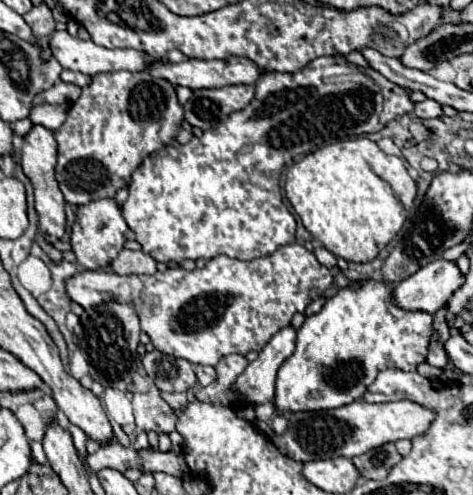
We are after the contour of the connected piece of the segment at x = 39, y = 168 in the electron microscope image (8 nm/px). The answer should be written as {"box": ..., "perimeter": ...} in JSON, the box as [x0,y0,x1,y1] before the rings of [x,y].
{"box":[21,124,65,244],"perimeter":[[[33,124],[31,130],[23,136],[21,166],[25,176],[31,180],[35,188],[35,210],[39,216],[39,232],[45,236],[49,244],[55,244],[65,232],[65,198],[55,180],[55,164],[57,164],[57,142],[53,132],[41,124]]]}

